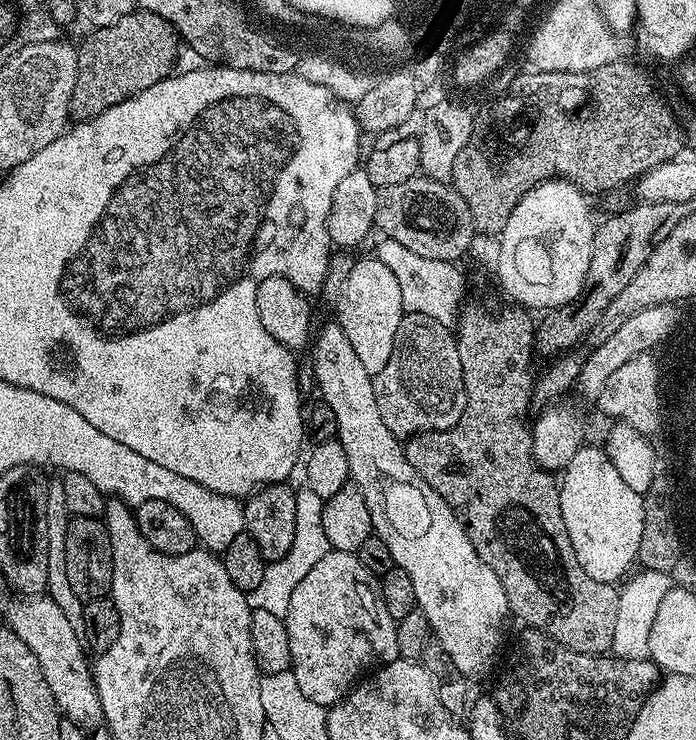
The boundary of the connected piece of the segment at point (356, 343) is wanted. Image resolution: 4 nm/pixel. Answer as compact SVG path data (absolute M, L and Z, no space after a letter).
M357 259L354 270L350 270L350 278L346 278L346 286L342 286L334 301L334 307L335 323L339 324L346 338L350 338L350 346L354 346L354 354L358 354L362 366L376 377L382 366L390 362L390 354L394 354L394 338L405 314L398 278L394 278L390 266L380 260Z

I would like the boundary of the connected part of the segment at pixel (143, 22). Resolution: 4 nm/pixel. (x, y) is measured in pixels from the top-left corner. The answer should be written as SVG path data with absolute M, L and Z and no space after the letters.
M133 10L118 22L105 28L89 31L89 36L78 44L78 78L74 82L71 115L77 121L92 120L98 114L110 110L110 106L122 103L126 98L154 86L154 82L163 80L173 71L178 60L178 33L172 23L153 12Z

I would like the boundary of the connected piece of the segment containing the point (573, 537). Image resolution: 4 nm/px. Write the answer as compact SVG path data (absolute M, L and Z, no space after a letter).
M581 446L578 454L570 458L559 481L562 522L566 522L570 546L574 546L578 562L582 562L582 570L590 578L598 578L598 582L616 584L619 576L629 575L628 567L637 563L640 554L644 497L626 486L603 447L588 447Z

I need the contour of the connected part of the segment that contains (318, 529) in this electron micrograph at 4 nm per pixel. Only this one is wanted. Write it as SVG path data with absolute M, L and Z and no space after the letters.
M304 486L297 491L296 501L298 502L298 522L294 526L294 546L290 546L290 550L282 558L271 561L265 567L260 585L254 586L254 590L246 594L252 609L267 610L269 614L278 614L283 617L287 616L290 610L290 594L294 594L294 586L298 586L298 582L302 582L302 578L310 574L314 562L326 558L326 554L330 551L326 530L322 530L322 510L325 499Z

